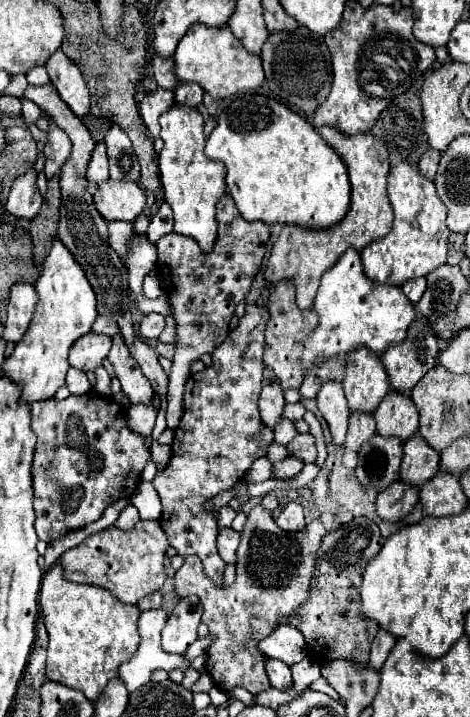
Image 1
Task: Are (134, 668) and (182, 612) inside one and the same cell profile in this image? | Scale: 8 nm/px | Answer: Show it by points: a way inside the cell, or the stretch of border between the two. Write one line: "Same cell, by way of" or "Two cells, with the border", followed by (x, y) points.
Two cells, with the border (168, 616), (167, 622), (161, 631), (161, 645), (169, 653), (184, 656)

